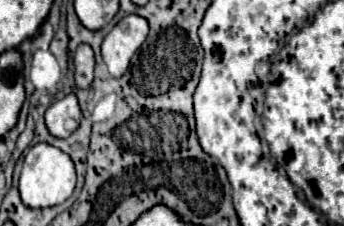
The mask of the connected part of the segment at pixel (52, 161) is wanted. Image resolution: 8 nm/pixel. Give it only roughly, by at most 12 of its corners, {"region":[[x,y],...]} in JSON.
{"region":[[30,147],[18,183],[24,205],[46,209],[72,195],[72,159]]}

